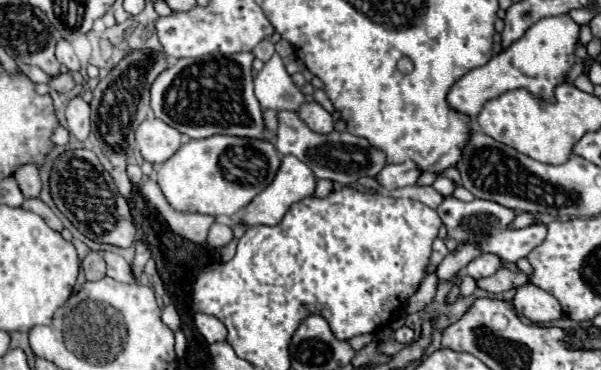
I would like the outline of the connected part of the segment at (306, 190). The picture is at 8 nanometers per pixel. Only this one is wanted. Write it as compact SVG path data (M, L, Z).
M288 155L282 159L282 165L274 177L274 181L264 189L260 191L242 211L242 217L240 217L240 223L246 225L246 227L256 227L256 225L278 225L284 217L284 213L294 205L298 203L300 199L304 197L310 197L314 195L314 189L316 189L316 177L312 173L312 169L308 165L304 165L300 159Z

